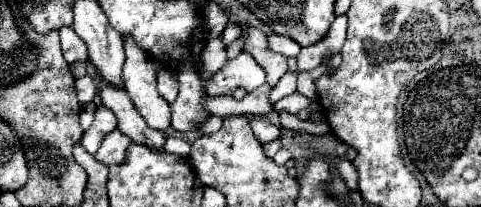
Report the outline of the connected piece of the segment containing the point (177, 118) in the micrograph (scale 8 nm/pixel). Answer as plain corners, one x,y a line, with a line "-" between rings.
187,69
179,73
179,95
171,109
173,109
171,127
175,131
195,131
211,117
211,113
205,109
201,81
199,77
195,77
195,73
187,73

